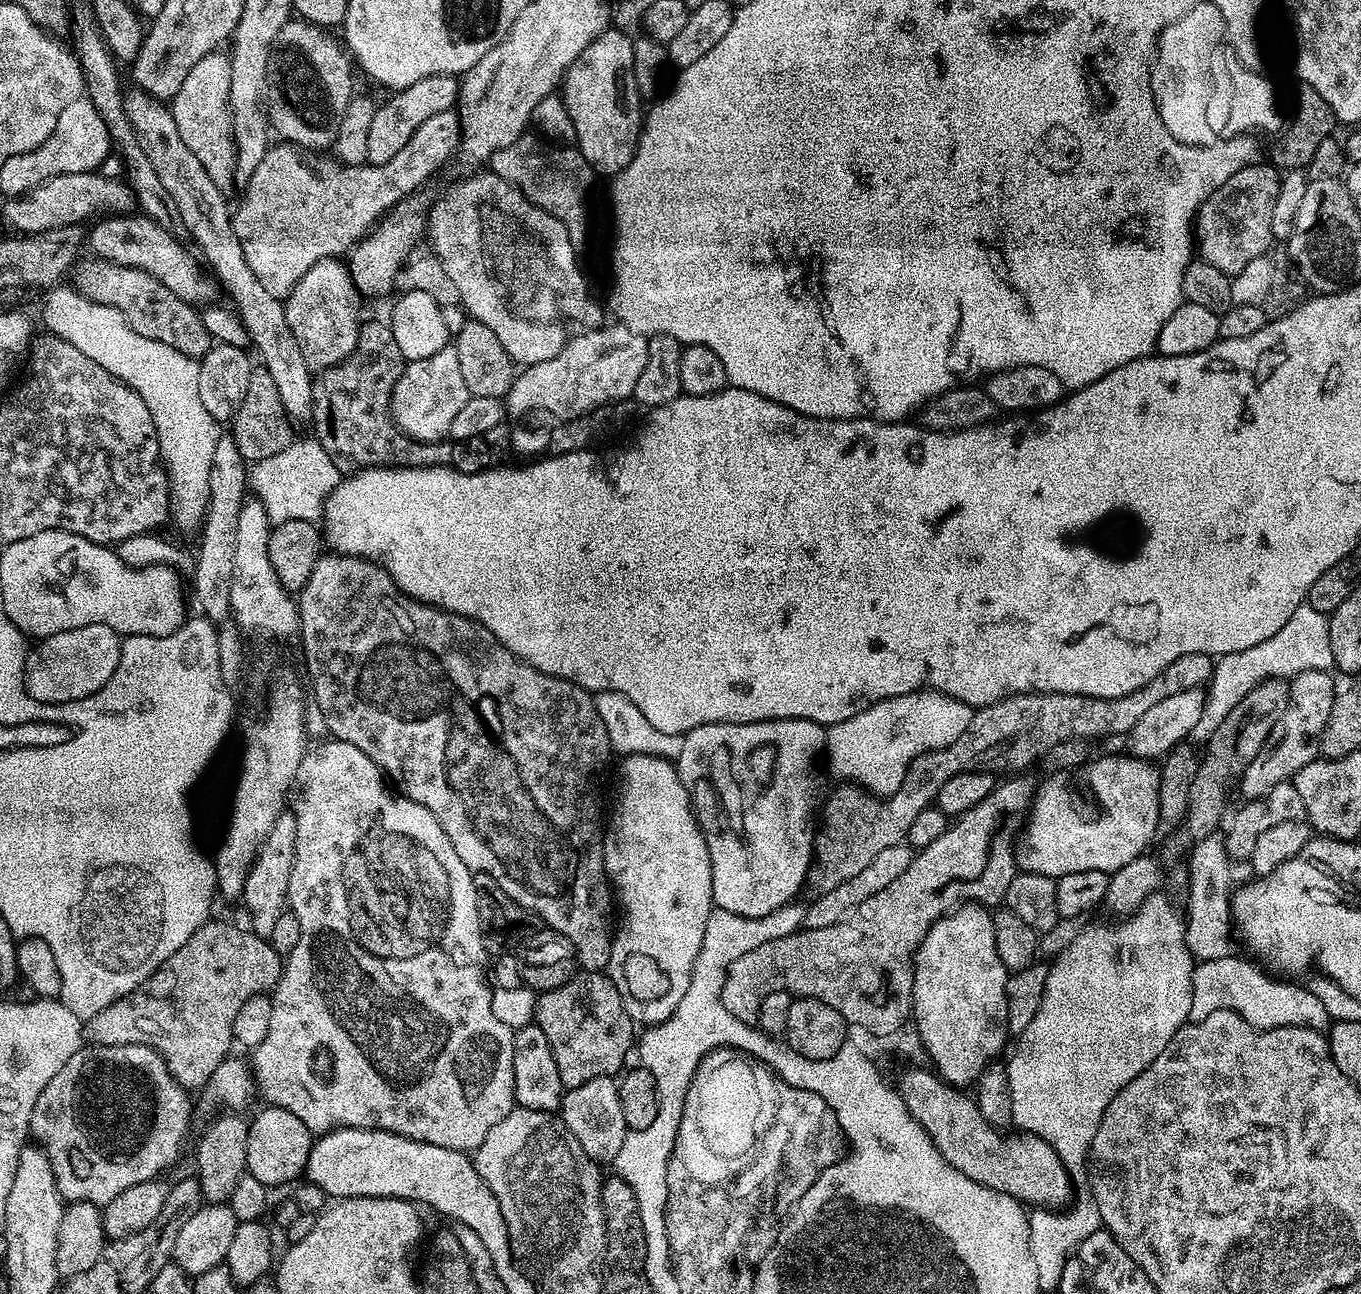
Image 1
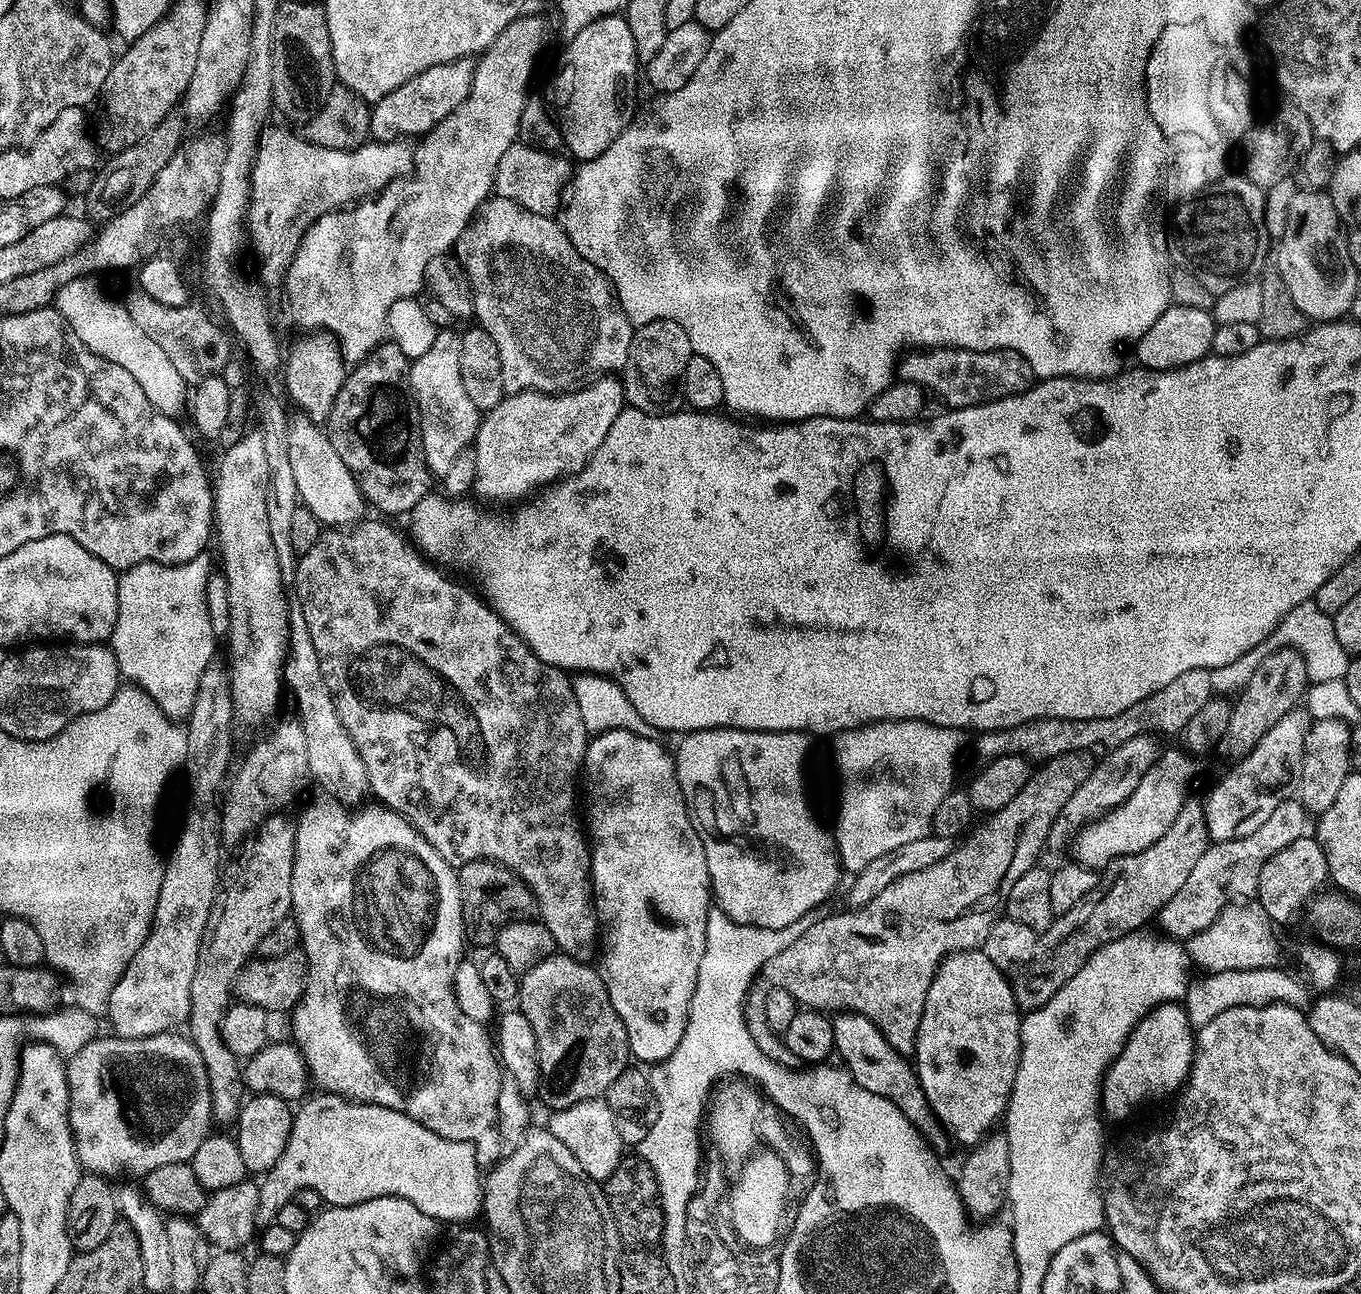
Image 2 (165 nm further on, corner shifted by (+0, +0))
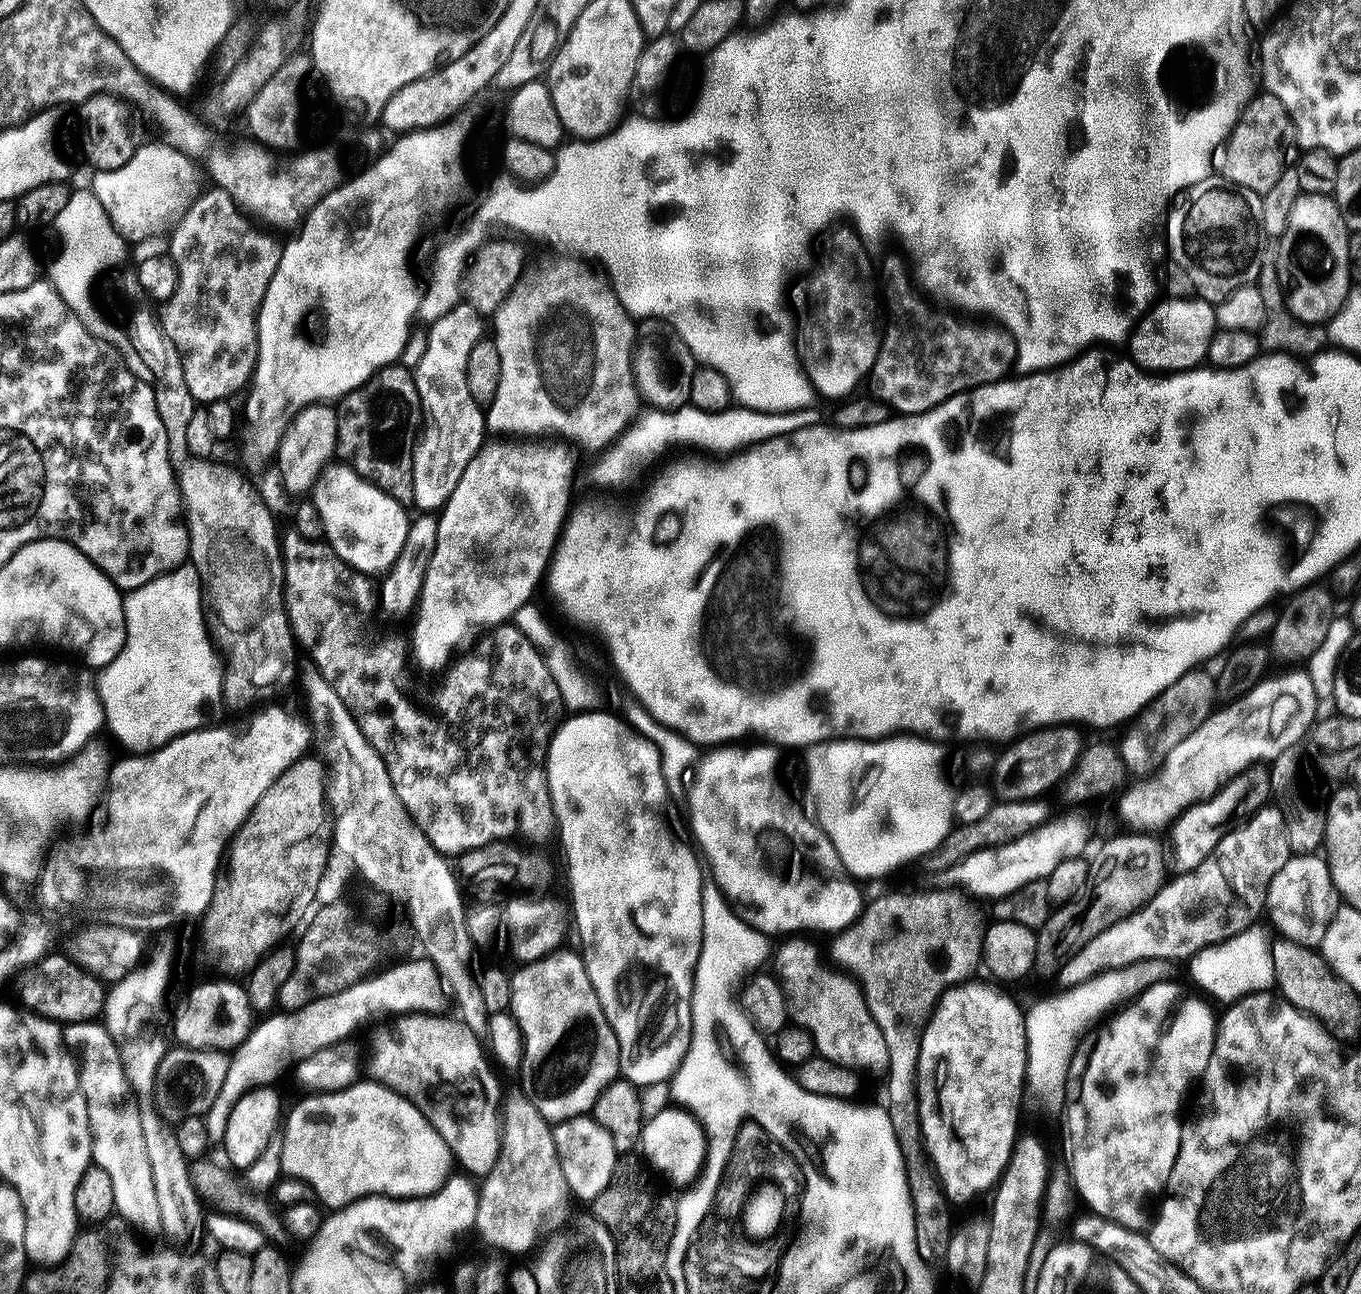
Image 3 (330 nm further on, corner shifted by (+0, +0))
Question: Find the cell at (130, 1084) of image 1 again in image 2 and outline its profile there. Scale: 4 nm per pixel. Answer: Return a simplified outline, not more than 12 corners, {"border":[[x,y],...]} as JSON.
{"border":[[187,1035],[67,1061],[81,1169],[191,1161],[214,1128]]}

